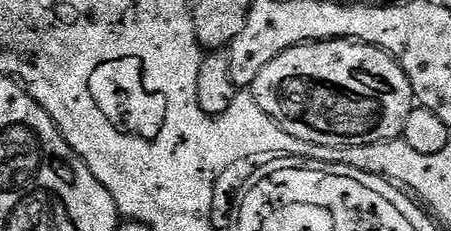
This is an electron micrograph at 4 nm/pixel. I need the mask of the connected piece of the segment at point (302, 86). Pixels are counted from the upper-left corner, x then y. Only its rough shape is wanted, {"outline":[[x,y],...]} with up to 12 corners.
{"outline":[[318,40],[251,86],[314,146],[401,139],[414,107],[400,61]]}

